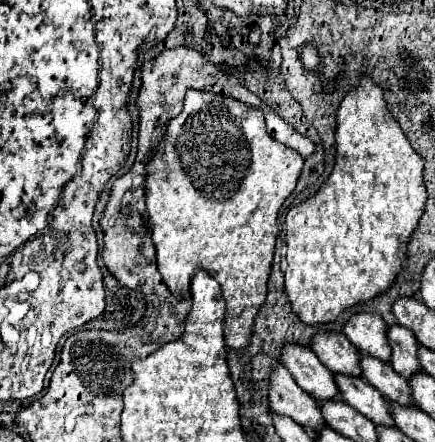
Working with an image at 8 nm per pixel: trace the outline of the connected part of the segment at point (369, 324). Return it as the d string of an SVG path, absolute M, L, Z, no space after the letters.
M354 313L346 323L342 333L348 337L352 345L362 349L362 353L374 353L374 357L382 357L382 361L390 359L390 347L386 337L386 323L376 313Z

